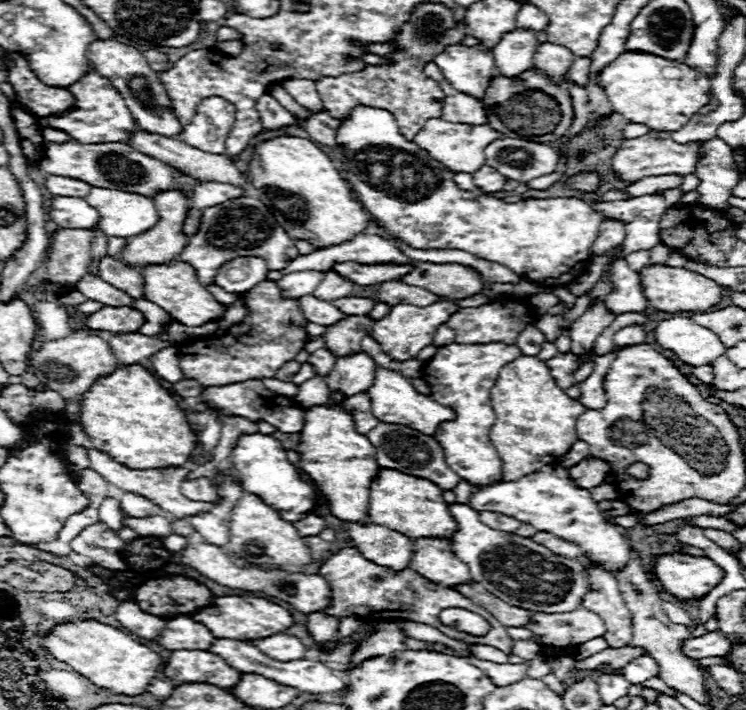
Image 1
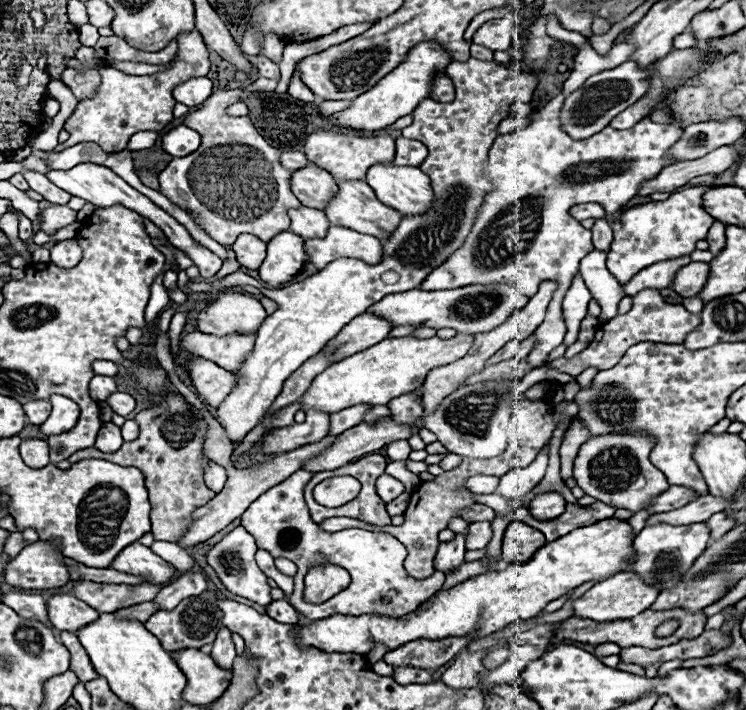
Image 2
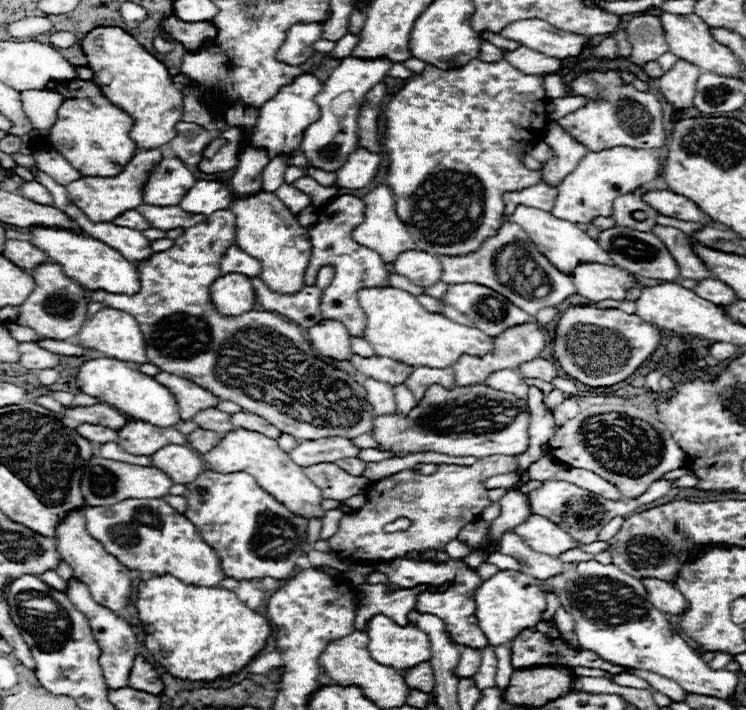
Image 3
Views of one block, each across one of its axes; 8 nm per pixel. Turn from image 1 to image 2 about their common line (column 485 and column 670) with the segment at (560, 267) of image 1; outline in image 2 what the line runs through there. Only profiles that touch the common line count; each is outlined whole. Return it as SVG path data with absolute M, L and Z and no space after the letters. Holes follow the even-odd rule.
M694 186L680 192L672 192L670 198L662 202L648 202L634 208L628 208L626 212L620 212L614 220L608 220L608 224L614 230L614 242L608 252L608 270L614 274L614 278L624 284L640 270L648 268L654 262L672 260L680 256L688 256L694 252L694 244L698 240L704 240L710 226L716 222L702 206L702 196L710 190L708 186Z

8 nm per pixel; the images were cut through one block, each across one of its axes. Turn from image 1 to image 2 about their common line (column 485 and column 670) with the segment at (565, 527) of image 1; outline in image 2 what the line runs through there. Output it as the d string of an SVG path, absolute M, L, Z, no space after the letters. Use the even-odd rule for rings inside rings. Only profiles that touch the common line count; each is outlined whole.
M670 486L666 492L662 492L660 496L656 496L656 500L652 500L652 504L648 506L648 510L652 514L656 514L656 512L670 512L670 510L682 508L684 504L690 504L696 498L698 498L698 494L692 488Z

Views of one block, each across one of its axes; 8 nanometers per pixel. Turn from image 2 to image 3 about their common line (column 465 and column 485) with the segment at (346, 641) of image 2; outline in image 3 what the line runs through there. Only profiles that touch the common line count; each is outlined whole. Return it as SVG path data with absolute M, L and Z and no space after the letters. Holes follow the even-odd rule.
M500 570L480 584L474 594L476 620L492 646L512 642L522 630L534 628L534 624L542 620L542 614L546 612L546 592L542 592L540 586L540 580L514 570Z

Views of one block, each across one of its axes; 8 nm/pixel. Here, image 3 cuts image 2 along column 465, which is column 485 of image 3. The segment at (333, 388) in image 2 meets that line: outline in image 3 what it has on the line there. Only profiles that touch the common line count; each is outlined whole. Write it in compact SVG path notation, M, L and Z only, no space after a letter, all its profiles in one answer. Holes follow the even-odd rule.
M364 288L358 292L360 306L366 314L364 338L372 348L394 360L402 360L410 366L430 366L430 368L448 368L454 366L460 356L486 356L492 352L492 338L476 328L462 326L440 314L426 312L418 300L398 288Z

